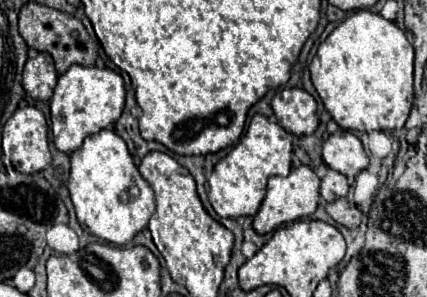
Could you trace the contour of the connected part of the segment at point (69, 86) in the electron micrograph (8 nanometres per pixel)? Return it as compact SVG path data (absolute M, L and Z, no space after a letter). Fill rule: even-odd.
M70 66L58 78L54 96L50 100L50 124L54 134L54 146L60 152L74 152L82 146L84 138L110 128L124 110L124 80L118 72L110 68L96 66Z

